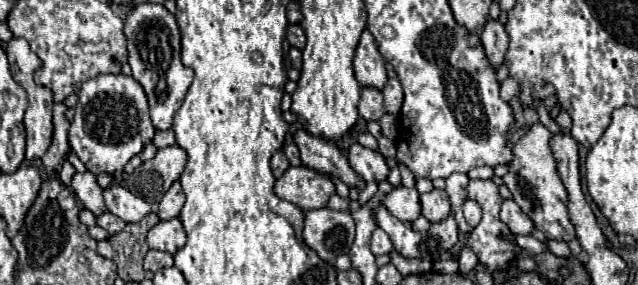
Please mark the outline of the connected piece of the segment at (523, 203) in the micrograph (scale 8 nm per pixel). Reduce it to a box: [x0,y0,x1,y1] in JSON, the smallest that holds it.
[502,122,574,240]

